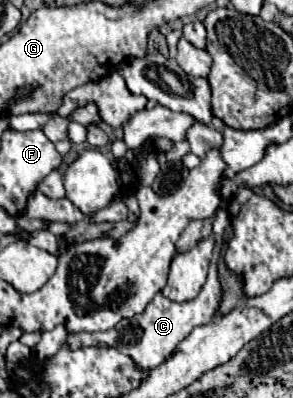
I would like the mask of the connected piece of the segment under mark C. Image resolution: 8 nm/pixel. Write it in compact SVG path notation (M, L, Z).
M223 209L216 212L215 221L213 221L213 233L215 233L215 253L213 253L213 261L209 267L209 277L207 283L203 285L201 293L185 303L173 303L169 299L165 299L161 293L155 295L155 299L145 307L143 313L131 317L131 319L123 319L119 321L113 329L103 331L103 333L73 333L67 337L67 347L69 349L83 349L83 347L99 347L99 345L107 345L117 349L119 353L127 355L133 359L133 363L143 369L155 369L157 365L161 365L177 347L179 341L183 341L193 327L197 325L207 325L215 315L217 315L217 307L221 301L221 283L217 279L217 259L221 257L221 250L224 244L223 231L230 225L229 214Z

